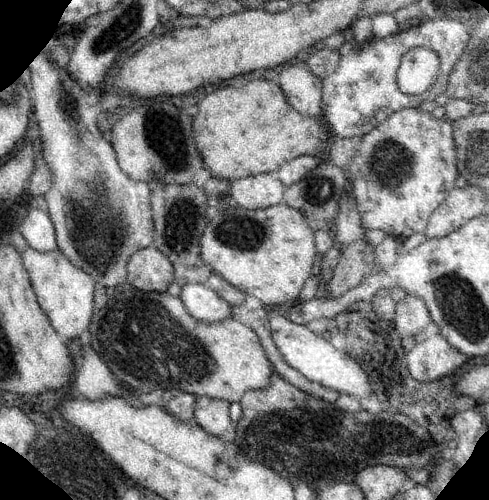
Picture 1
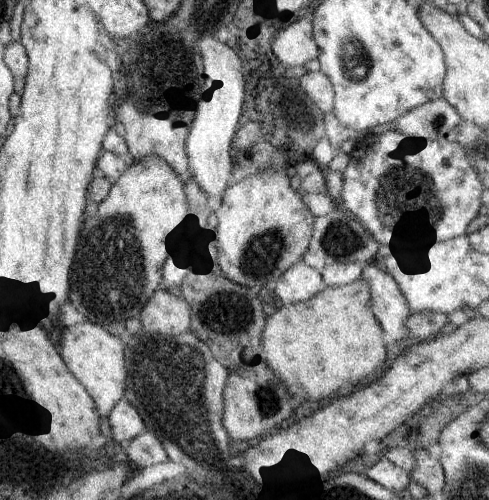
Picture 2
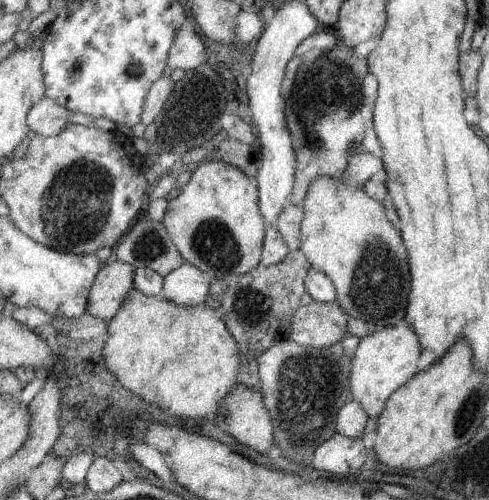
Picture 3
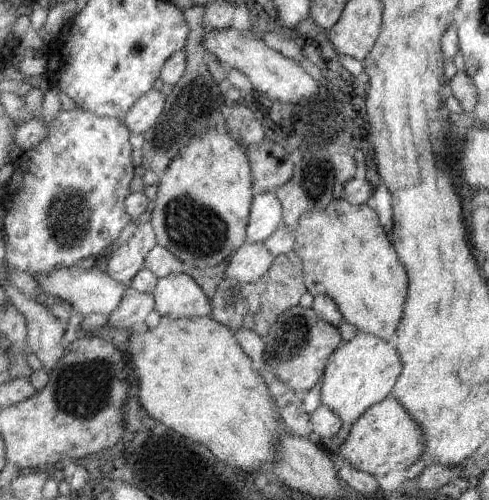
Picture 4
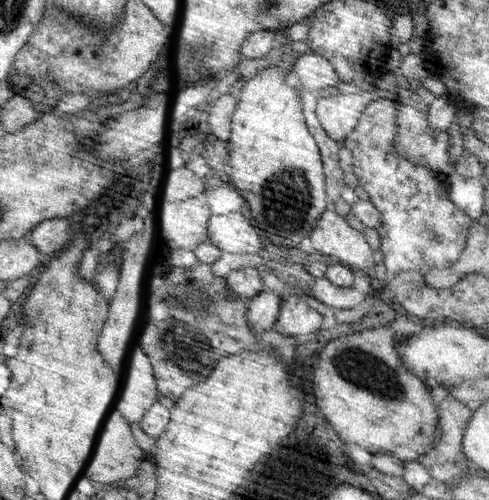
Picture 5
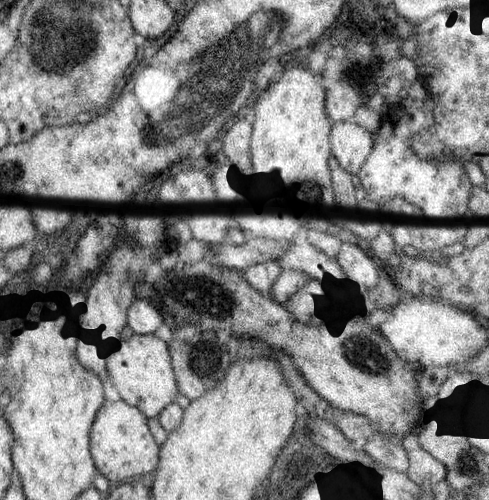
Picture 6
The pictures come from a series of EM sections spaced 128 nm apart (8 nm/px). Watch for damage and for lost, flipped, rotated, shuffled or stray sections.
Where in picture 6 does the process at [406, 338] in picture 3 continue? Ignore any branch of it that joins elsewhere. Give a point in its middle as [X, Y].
[139, 370]

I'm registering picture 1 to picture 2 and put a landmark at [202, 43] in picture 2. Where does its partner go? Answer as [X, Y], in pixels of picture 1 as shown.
[369, 420]

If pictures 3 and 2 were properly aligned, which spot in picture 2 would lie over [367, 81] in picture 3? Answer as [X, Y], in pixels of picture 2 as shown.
[121, 81]

